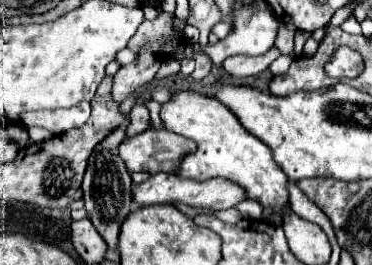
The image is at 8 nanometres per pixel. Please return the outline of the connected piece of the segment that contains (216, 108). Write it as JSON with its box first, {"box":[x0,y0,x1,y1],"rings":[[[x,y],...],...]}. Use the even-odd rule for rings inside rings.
{"box":[159,90,289,214],"rings":[[[179,90],[169,102],[161,104],[159,116],[167,130],[191,138],[197,144],[197,150],[187,154],[179,164],[179,178],[201,182],[215,176],[225,176],[243,186],[249,198],[259,200],[263,206],[271,206],[277,214],[281,214],[289,206],[287,176],[275,164],[271,150],[253,134],[249,134],[231,114],[231,110],[227,110],[221,102],[215,102],[215,98],[203,96],[195,90]]]}

